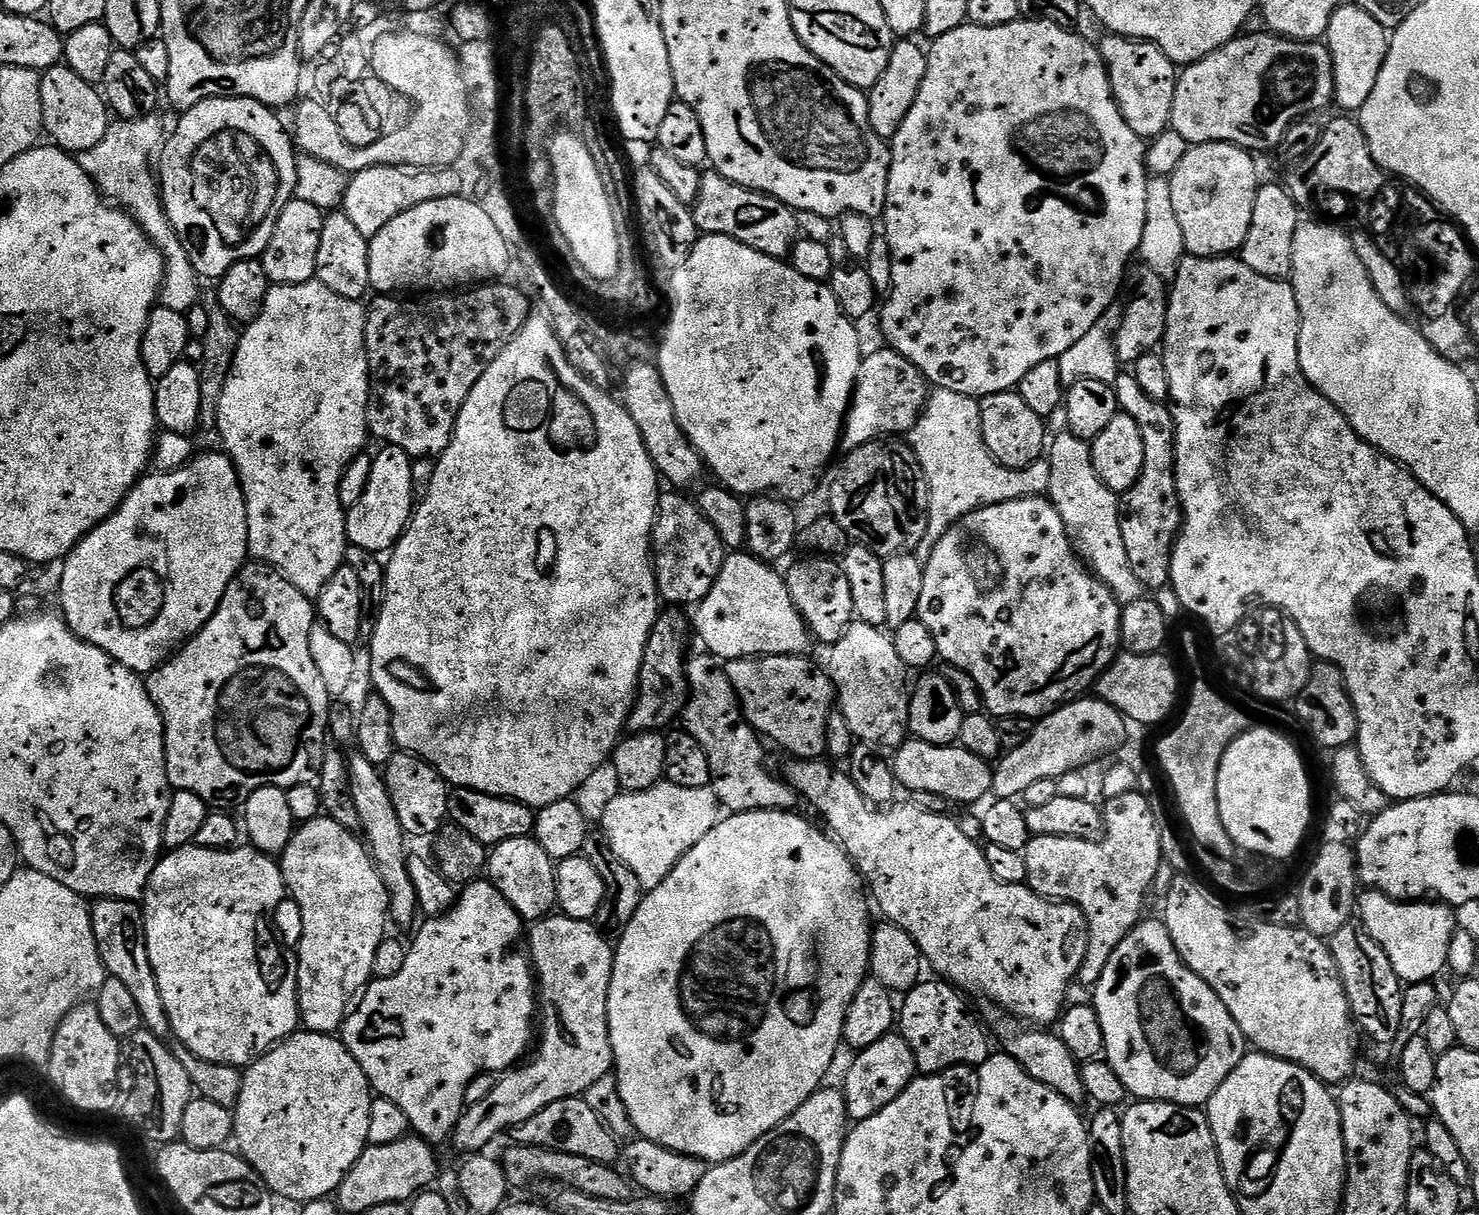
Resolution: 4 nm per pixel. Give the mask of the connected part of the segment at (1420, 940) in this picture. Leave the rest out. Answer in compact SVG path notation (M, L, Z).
M1379 890L1365 891L1358 900L1358 916L1364 929L1372 935L1374 942L1378 942L1378 946L1382 946L1382 950L1390 958L1390 966L1394 966L1394 974L1398 974L1398 978L1405 985L1435 981L1435 976L1440 971L1442 973L1445 971L1450 938L1458 927L1457 917L1452 917L1452 912L1451 907L1440 902L1401 902L1393 900L1392 897Z

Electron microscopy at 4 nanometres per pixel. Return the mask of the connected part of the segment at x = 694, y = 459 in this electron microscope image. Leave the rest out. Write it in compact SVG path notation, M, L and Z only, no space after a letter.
M632 362L627 365L626 370L628 373L624 376L622 403L642 434L646 450L656 463L657 473L667 483L669 480L672 483L669 485L672 486L694 483L700 476L700 468L702 469L700 454L676 422L674 406L660 377L659 367L652 362Z

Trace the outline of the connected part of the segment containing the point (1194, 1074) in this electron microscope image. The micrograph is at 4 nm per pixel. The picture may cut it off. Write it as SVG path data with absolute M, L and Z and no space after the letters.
M1141 919L1118 950L1114 950L1110 962L1106 962L1106 970L1102 970L1102 978L1094 986L1094 1007L1104 1035L1103 1055L1133 1097L1200 1108L1207 1105L1218 1086L1222 1086L1238 1062L1242 1062L1246 1041L1222 998L1185 966L1164 923L1148 919Z

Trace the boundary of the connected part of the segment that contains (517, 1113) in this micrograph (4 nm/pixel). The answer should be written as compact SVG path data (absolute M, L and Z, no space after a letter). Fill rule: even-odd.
M549 914L545 916L544 919L535 921L535 923L531 925L531 928L532 937L528 940L529 949L527 948L527 951L530 953L530 960L534 965L534 975L538 981L538 1020L540 1023L538 1028L538 1048L540 1044L540 1056L534 1057L535 1055L533 1055L527 1062L508 1069L507 1072L503 1073L503 1075L497 1079L494 1090L490 1091L490 1094L478 1105L469 1107L464 1115L460 1117L459 1122L456 1124L454 1141L456 1140L457 1146L464 1151L464 1154L483 1153L485 1149L487 1149L484 1147L486 1147L491 1140L498 1139L507 1128L512 1128L512 1130L519 1129L522 1122L526 1122L530 1118L534 1118L542 1110L546 1110L546 1106L550 1106L550 1102L562 1102L562 1098L574 1098L575 1096L583 1097L585 1092L590 1090L590 1086L592 1086L594 1082L598 1082L602 1077L609 1075L614 1068L612 1063L610 1026L608 1025L608 995L610 994L610 982L612 981L614 948L611 943L608 945L609 937L601 932L600 929L596 927L595 923L587 920L575 920L574 918L570 918L563 914Z

